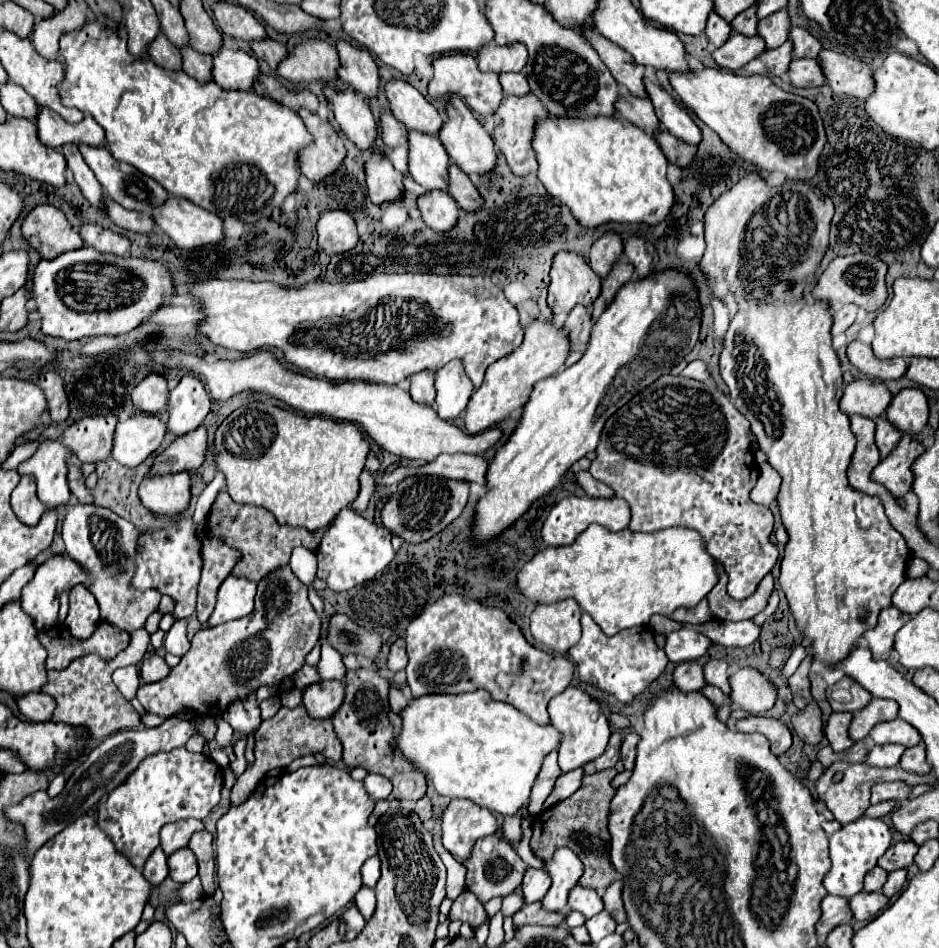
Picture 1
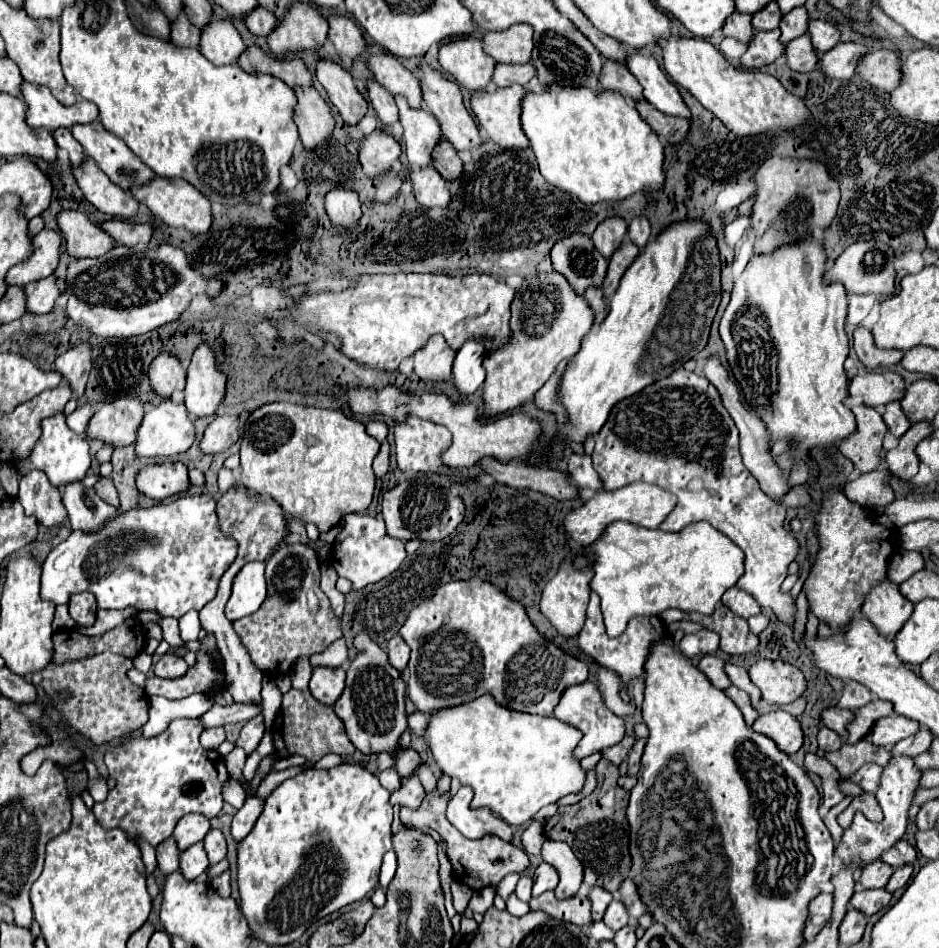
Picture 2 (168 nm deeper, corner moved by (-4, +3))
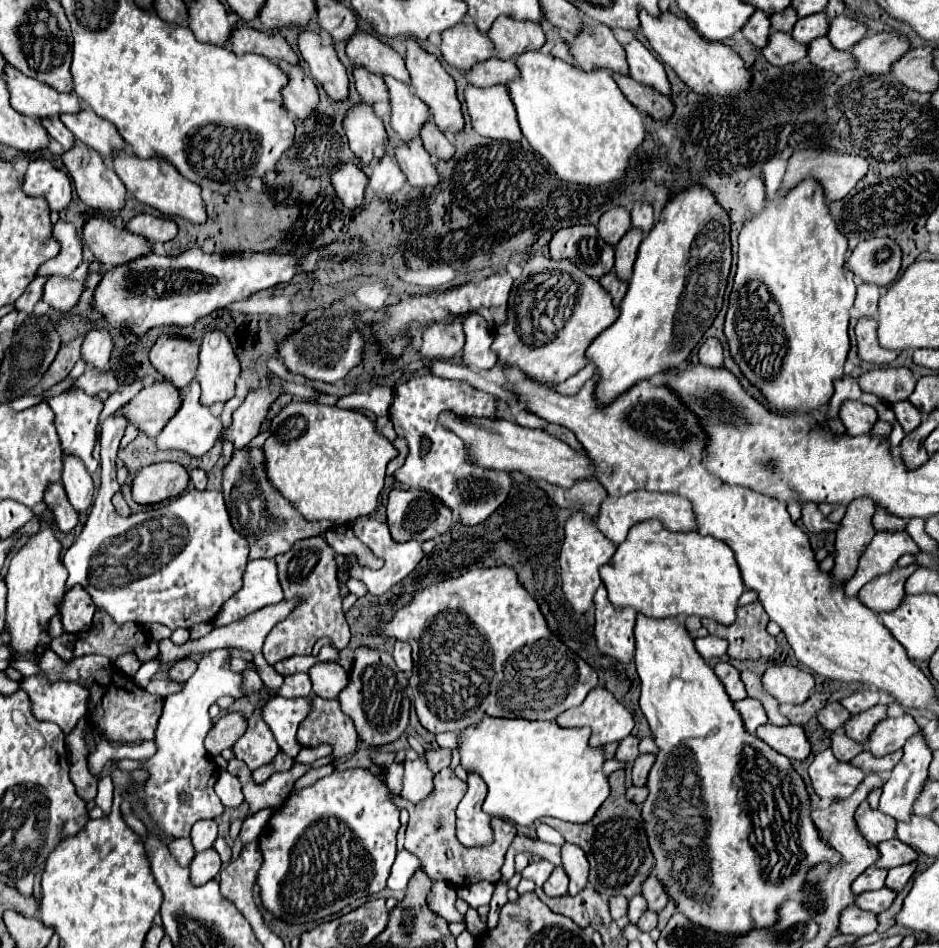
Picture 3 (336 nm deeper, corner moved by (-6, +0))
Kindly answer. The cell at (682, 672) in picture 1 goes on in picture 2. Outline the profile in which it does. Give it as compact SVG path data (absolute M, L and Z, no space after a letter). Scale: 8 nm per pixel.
M704 656L700 662L698 662L698 670L702 674L706 674L706 678L720 690L726 690L730 686L730 680L728 676L724 674L724 660L716 658L716 656Z

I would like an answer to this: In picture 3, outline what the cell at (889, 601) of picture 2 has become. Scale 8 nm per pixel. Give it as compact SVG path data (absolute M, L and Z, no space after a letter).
M912 563L908 567L894 567L890 573L874 577L860 589L860 593L858 593L860 601L876 613L898 609L906 595L904 583L916 571L916 567L918 567L916 563Z

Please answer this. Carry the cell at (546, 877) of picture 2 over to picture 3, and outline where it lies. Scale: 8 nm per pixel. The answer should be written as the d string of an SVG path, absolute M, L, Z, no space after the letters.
M556 867L554 873L550 875L550 879L544 883L544 891L546 895L550 897L560 897L560 895L566 895L568 893L568 875L562 867Z

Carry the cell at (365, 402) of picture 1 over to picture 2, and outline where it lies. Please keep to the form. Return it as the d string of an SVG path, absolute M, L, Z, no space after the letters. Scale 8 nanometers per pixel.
M388 384L384 388L360 388L360 386L346 386L346 404L354 416L372 416L372 414L382 414L390 418L396 424L404 424L408 416L424 418L428 422L442 424L450 430L452 434L452 444L448 446L446 452L442 452L442 462L448 468L470 468L474 466L482 456L494 456L502 462L510 462L514 458L528 456L532 448L536 446L536 438L540 434L538 422L528 418L526 414L508 414L502 418L494 420L484 420L480 422L478 410L468 404L468 402L454 402L444 394L434 394L434 392L424 392L420 396L402 392L394 384Z

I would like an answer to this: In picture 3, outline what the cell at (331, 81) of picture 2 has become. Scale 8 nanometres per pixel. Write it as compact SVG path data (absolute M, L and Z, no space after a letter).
M306 29L298 35L298 51L308 63L312 77L324 87L324 91L336 101L346 101L348 75L334 47L324 47L320 35L316 31Z

